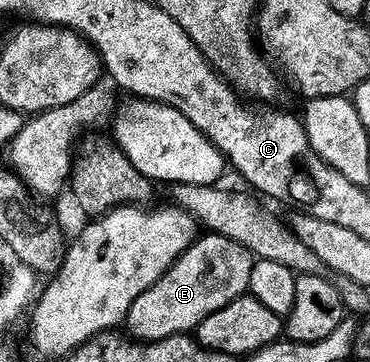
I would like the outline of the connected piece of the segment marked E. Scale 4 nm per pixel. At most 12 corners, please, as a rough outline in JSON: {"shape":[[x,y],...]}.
{"shape":[[199,235],[124,321],[136,340],[193,333],[247,295],[255,259]]}

